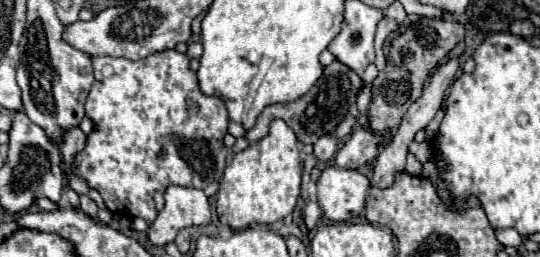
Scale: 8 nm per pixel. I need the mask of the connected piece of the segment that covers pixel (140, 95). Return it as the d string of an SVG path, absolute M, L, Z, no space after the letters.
M168 49L168 51L160 51L160 53L152 53L150 57L144 57L144 59L138 59L138 61L130 61L130 59L124 59L124 57L94 57L92 59L92 67L94 67L94 85L90 89L90 95L88 95L88 101L86 101L86 117L92 119L94 123L94 129L92 133L88 135L86 139L86 145L82 149L82 153L78 153L78 157L74 157L74 175L82 177L90 189L96 189L104 203L108 205L108 209L120 217L140 217L144 219L146 223L152 223L154 217L158 215L156 207L154 207L154 193L156 191L164 191L168 185L182 185L182 187L206 187L208 183L212 181L218 181L224 173L224 167L226 167L226 157L228 157L228 151L224 147L224 135L228 133L228 111L226 111L226 105L220 97L208 97L200 91L198 87L198 79L196 79L196 73L190 69L190 57L184 55L184 53L178 53L174 49Z

